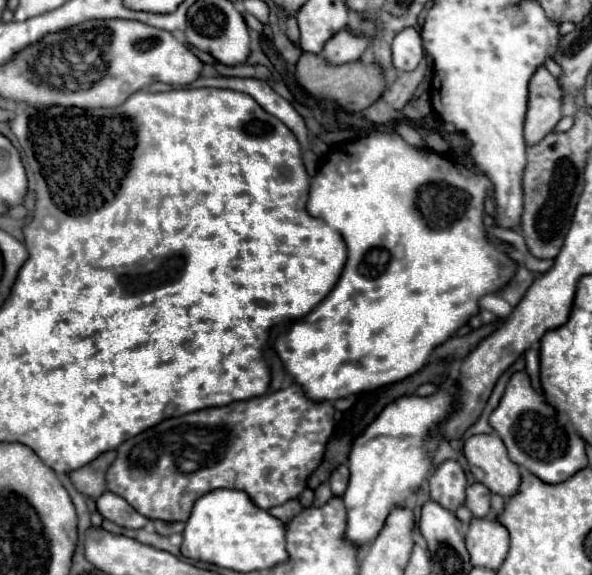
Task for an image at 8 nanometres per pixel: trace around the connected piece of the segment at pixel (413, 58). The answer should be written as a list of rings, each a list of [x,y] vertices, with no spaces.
[[[405,28],[393,40],[393,66],[403,72],[411,72],[423,60],[423,42],[417,30]]]

